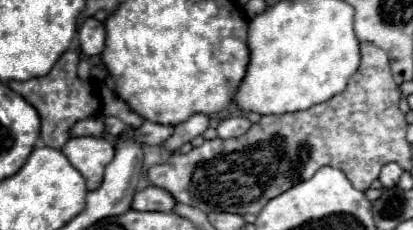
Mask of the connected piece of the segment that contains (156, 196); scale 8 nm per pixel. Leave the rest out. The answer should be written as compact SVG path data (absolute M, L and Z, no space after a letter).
M154 185L138 191L132 199L132 209L136 211L170 211L174 205L174 197L164 193L164 189L156 189Z

